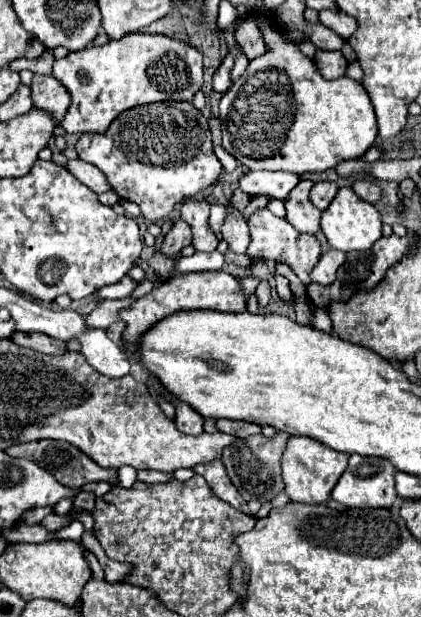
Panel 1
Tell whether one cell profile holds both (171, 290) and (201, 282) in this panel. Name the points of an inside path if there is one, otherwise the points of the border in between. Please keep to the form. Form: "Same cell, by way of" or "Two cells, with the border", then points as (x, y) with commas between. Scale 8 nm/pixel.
Same cell, by way of (184, 282)

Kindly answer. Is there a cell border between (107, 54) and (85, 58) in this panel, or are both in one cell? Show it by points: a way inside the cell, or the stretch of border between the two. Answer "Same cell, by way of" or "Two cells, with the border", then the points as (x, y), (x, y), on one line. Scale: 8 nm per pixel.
Same cell, by way of (96, 59)

